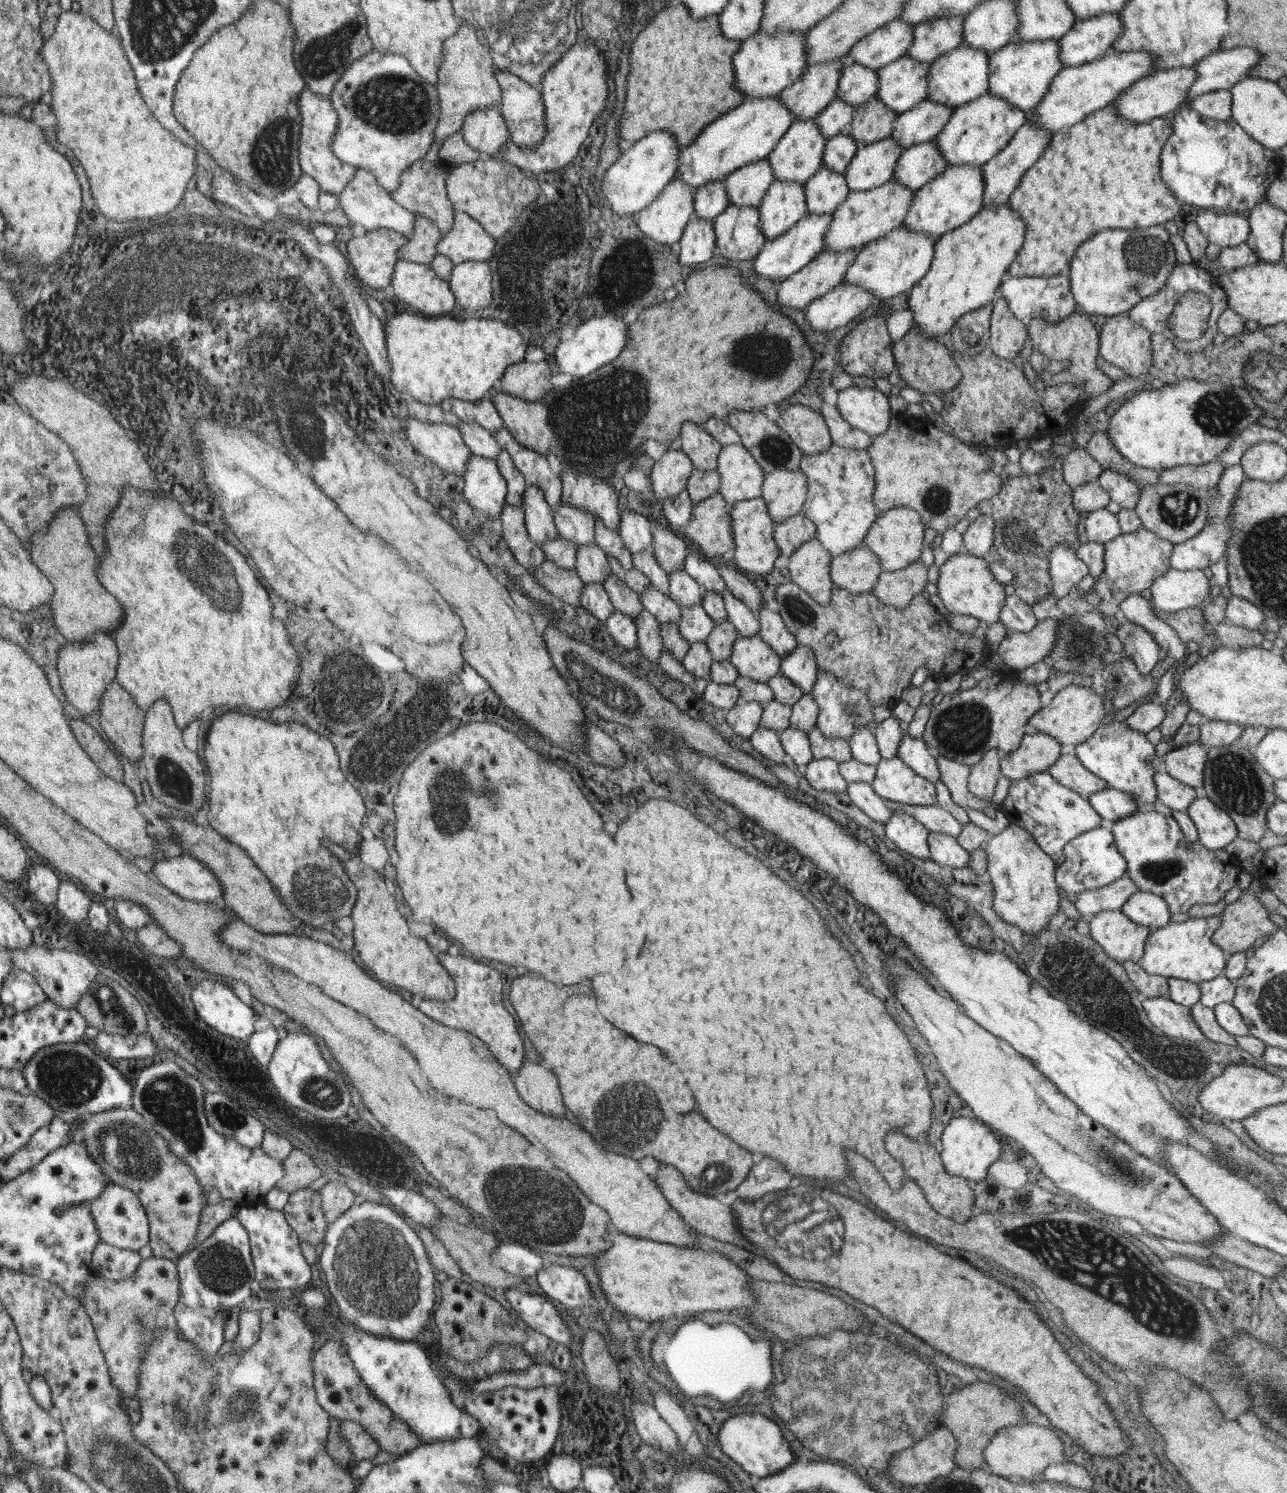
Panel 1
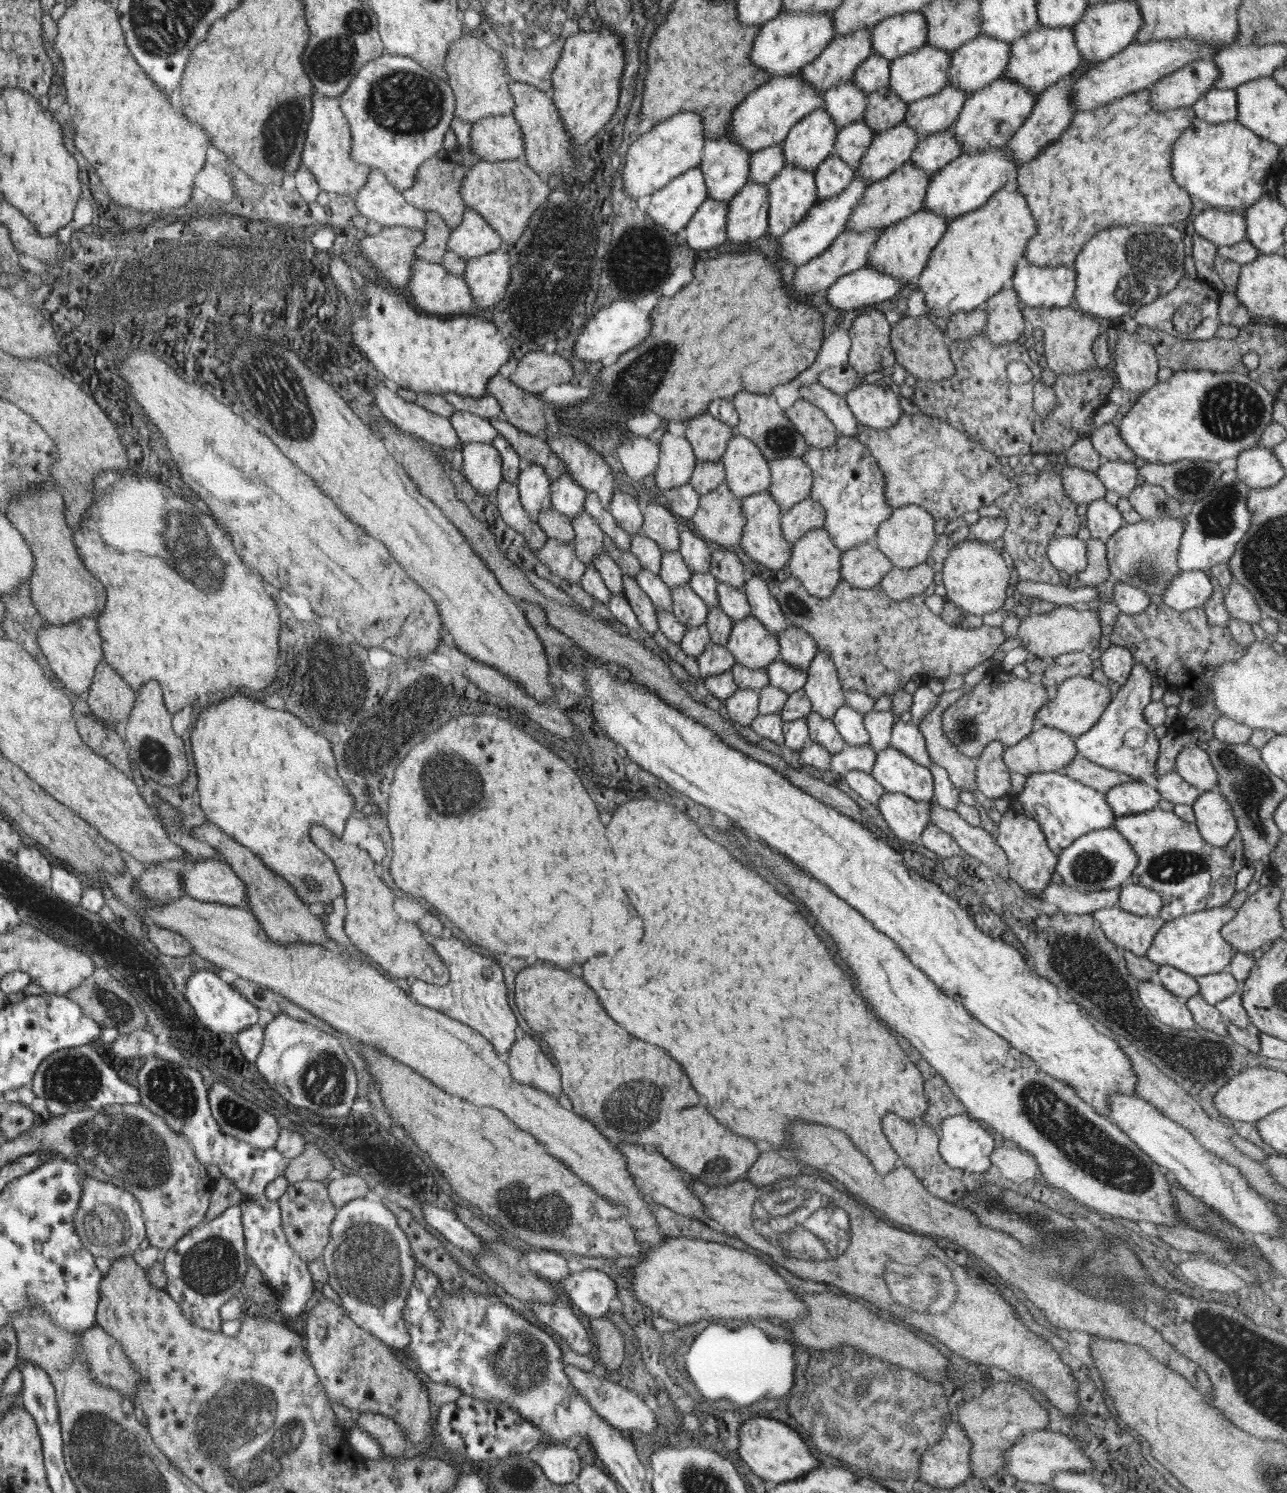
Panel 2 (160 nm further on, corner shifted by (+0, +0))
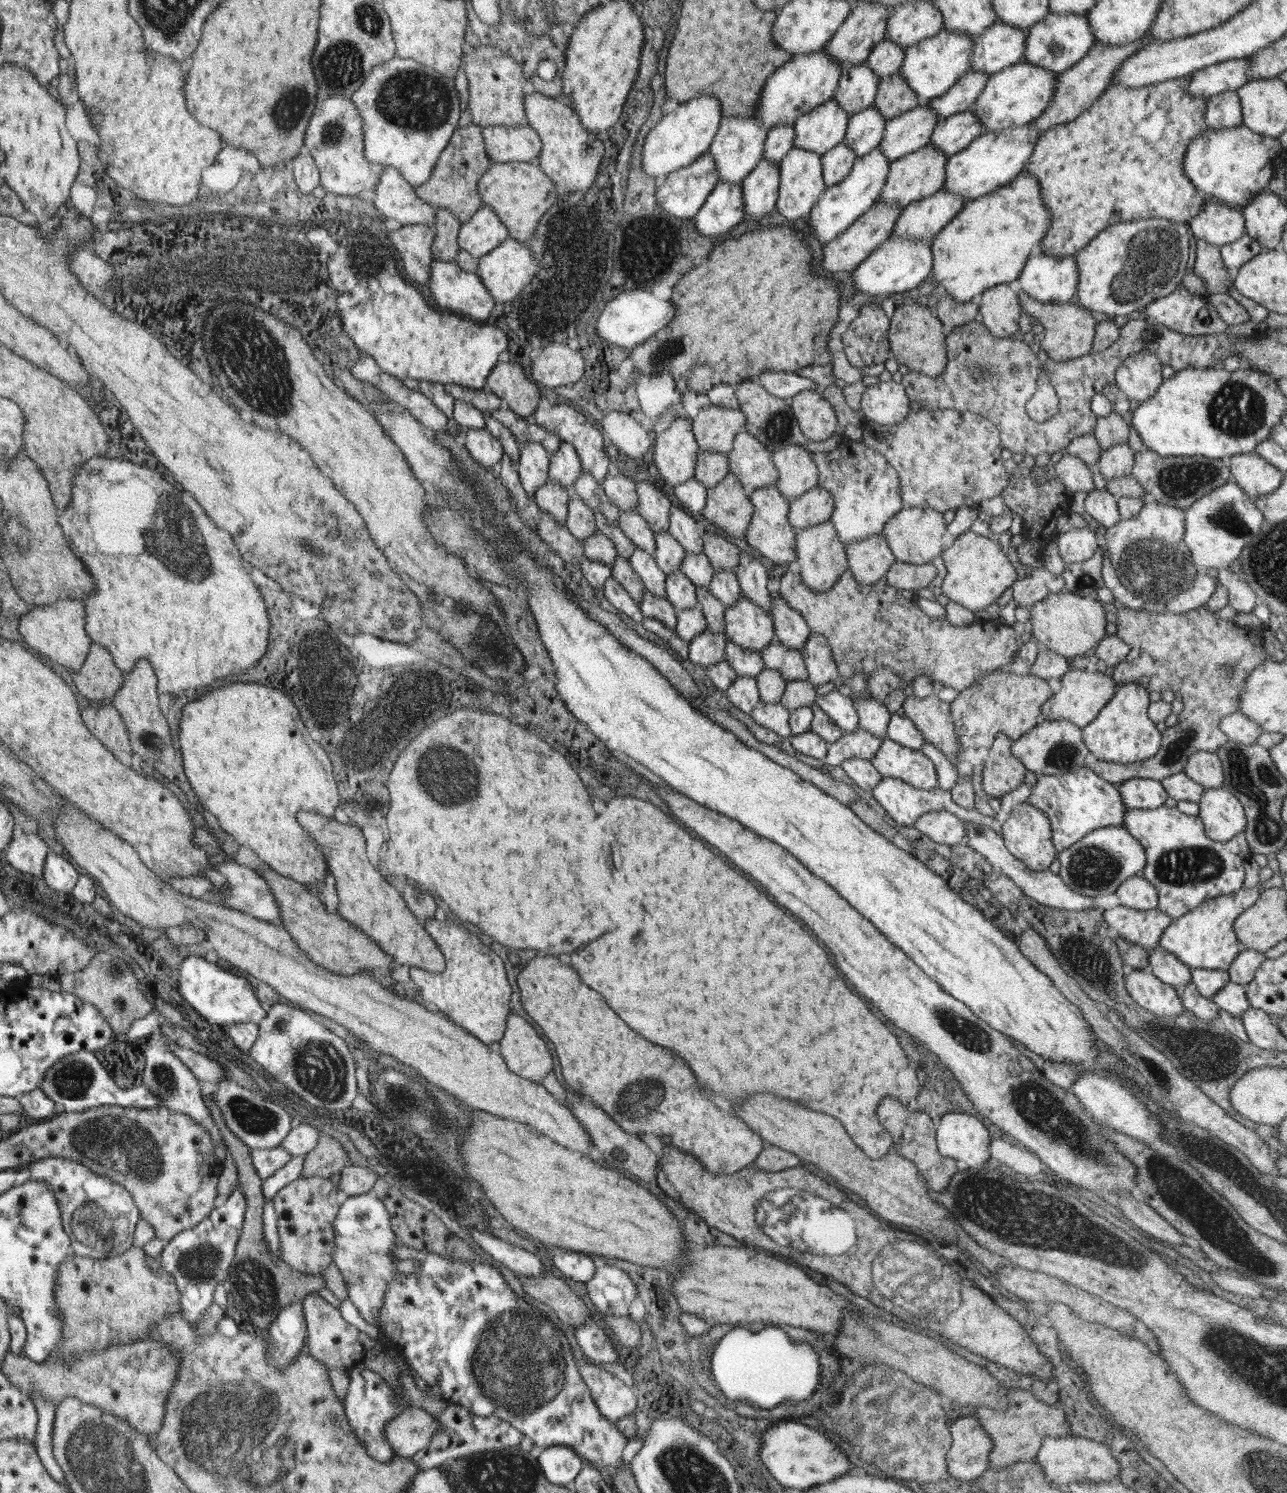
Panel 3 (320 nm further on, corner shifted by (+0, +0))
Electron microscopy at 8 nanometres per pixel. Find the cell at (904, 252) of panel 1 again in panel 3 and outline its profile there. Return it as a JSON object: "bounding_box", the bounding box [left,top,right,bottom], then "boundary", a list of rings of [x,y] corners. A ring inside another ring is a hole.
{"bounding_box":[893,189,965,244],"boundary":[[[941,189],[933,196],[906,205],[893,226],[894,237],[924,239],[932,244],[935,236],[965,205],[958,194]]]}

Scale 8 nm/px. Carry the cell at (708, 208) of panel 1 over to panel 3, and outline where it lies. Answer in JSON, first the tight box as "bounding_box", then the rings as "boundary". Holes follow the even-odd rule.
{"bounding_box":[708,118,767,184],"boundary":[[[722,118],[719,133],[711,142],[708,153],[714,157],[719,174],[719,182],[726,184],[740,184],[754,170],[754,167],[764,158],[765,140],[767,132],[760,120],[750,118]]]}

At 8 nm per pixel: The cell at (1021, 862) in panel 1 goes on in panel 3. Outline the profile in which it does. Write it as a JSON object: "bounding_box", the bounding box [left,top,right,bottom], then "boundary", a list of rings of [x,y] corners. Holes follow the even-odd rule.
{"bounding_box":[1002,801,1058,871],"boundary":[[[1028,801],[1020,802],[1006,810],[1002,817],[1002,832],[1006,848],[1026,867],[1033,871],[1043,871],[1050,868],[1054,858],[1058,856],[1053,845],[1051,823],[1046,814]]]}

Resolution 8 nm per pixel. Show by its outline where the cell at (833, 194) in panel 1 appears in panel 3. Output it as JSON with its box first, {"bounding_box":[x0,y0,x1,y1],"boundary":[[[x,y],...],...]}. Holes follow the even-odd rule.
{"bounding_box":[822,141,857,188],"boundary":[[[844,141],[833,146],[822,156],[823,179],[826,188],[840,184],[852,170],[857,154]]]}

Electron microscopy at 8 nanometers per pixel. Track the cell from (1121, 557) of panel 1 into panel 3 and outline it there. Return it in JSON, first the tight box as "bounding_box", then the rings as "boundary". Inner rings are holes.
{"bounding_box":[1104,501,1199,602],"boundary":[[[1146,501],[1142,510],[1135,516],[1126,520],[1120,520],[1104,534],[1106,548],[1110,562],[1120,582],[1128,591],[1136,596],[1144,596],[1148,600],[1158,600],[1167,602],[1188,590],[1192,586],[1194,577],[1199,570],[1192,564],[1190,550],[1184,544],[1185,534],[1185,509],[1174,508],[1166,504]]]}

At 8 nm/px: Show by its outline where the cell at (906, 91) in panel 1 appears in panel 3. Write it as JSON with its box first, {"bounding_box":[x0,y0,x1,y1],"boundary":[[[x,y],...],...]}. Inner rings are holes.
{"bounding_box":[900,28,976,102],"boundary":[[[942,28],[939,34],[925,38],[905,50],[900,74],[906,80],[906,84],[910,86],[910,90],[918,96],[920,102],[928,102],[944,95],[970,71],[974,37],[976,36]]]}

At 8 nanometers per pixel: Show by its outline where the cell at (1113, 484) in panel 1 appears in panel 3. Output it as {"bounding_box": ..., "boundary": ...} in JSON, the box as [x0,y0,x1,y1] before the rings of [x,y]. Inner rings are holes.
{"bounding_box":[1096,443,1135,481],"boundary":[[[1118,443],[1102,451],[1096,462],[1098,469],[1106,481],[1114,477],[1123,477],[1131,474],[1135,455],[1128,443]]]}

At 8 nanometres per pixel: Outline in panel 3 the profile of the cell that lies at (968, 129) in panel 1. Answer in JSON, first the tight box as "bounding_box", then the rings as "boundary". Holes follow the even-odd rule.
{"bounding_box":[970,61,1056,134],"boundary":[[[1022,61],[988,78],[984,91],[970,108],[982,124],[982,134],[1032,124],[1032,121],[1038,119],[1048,109],[1053,100],[1056,78],[1054,72],[1048,72],[1048,69]]]}

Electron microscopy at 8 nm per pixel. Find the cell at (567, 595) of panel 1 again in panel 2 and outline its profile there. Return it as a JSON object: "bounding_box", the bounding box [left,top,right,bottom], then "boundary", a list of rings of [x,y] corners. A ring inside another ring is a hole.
{"bounding_box":[537,538,587,584],"boundary":[[[547,538],[546,544],[538,550],[537,558],[553,573],[561,576],[568,584],[578,583],[587,569],[582,560],[576,558],[573,545]]]}

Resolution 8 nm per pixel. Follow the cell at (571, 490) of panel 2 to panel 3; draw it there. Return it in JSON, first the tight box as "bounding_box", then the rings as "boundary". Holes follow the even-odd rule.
{"bounding_box":[549,442,583,492],"boundary":[[[561,442],[549,457],[549,478],[560,483],[568,492],[573,492],[573,482],[583,470],[581,460],[572,443]]]}

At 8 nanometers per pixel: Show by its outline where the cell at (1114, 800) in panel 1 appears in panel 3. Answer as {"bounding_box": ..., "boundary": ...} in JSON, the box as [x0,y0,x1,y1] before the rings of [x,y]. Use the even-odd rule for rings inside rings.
{"bounding_box":[1118,778,1167,809],"boundary":[[[1131,778],[1118,787],[1128,809],[1155,809],[1166,802],[1167,792],[1161,781]]]}

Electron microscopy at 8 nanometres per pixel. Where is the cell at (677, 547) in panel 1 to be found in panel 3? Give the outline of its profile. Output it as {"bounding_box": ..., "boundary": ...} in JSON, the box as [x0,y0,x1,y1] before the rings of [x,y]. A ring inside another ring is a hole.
{"bounding_box":[636,481,671,534],"boundary":[[[642,481],[636,484],[637,488],[637,511],[646,520],[653,534],[668,532],[669,514],[671,503],[668,497],[650,481]]]}

